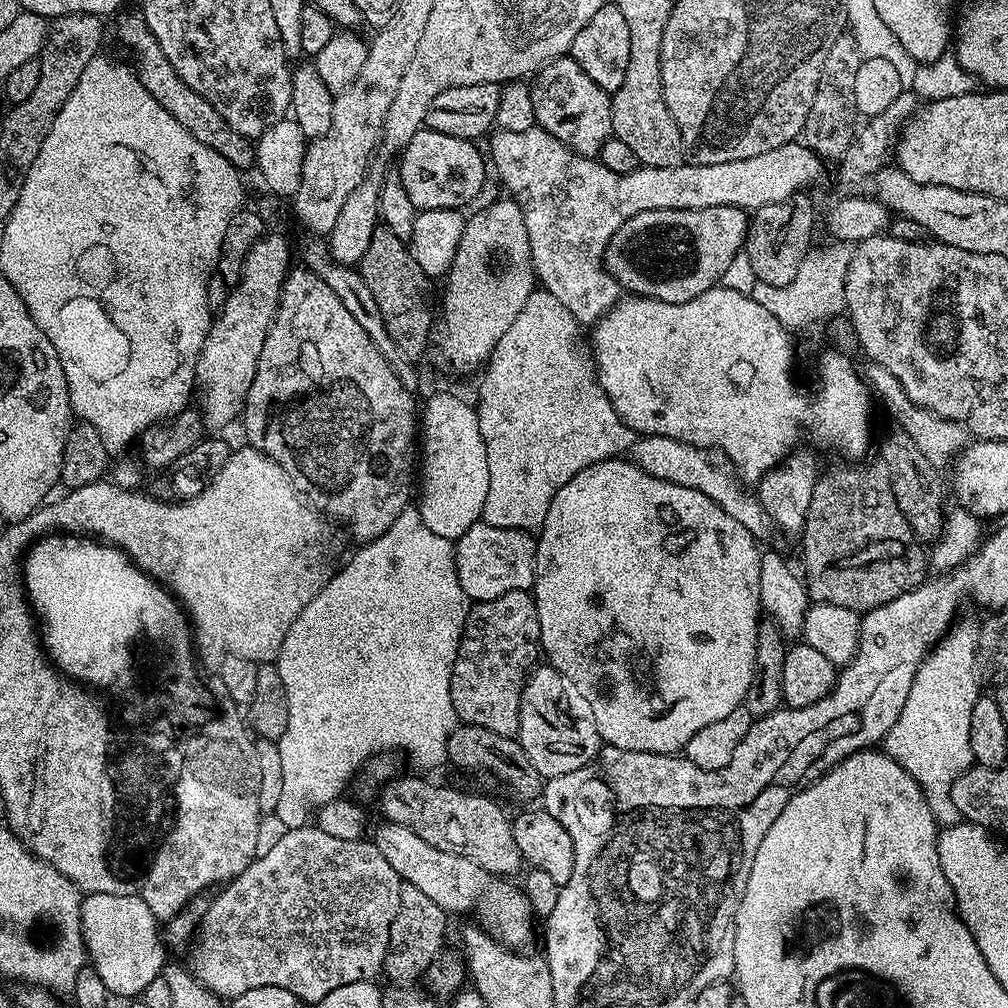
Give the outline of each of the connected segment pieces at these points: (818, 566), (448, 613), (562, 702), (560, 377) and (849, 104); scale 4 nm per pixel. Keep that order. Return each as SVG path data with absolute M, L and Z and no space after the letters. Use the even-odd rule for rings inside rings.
M864 462L848 463L852 464L836 464L833 468L828 468L825 472L823 469L819 473L814 486L814 498L810 498L810 510L806 510L806 522L804 523L804 531L802 533L805 564L805 568L802 568L802 579L807 587L812 604L846 606L852 612L863 614L872 608L877 608L894 598L898 598L898 594L906 594L910 590L917 588L919 584L924 583L926 579L924 571L929 571L930 564L926 559L925 545L917 540L914 530L910 530L910 522L906 522L902 510L898 510L898 498L894 498L894 490L892 489L890 474L886 470L886 466L882 462L875 462L876 464L860 464Z
M410 506L394 518L394 526L386 530L378 538L367 541L348 561L337 567L336 573L318 590L318 594L308 603L306 610L294 618L290 630L280 647L280 653L274 661L278 674L282 674L282 686L286 686L286 702L290 710L290 718L286 722L286 734L279 740L282 754L282 794L278 797L278 806L274 813L284 826L300 826L313 810L320 809L326 802L341 799L356 771L363 769L368 761L377 754L392 754L392 751L405 752L416 764L425 764L428 768L436 768L448 760L448 739L456 728L458 717L454 710L454 702L450 698L450 678L456 651L464 633L464 623L468 617L470 601L458 582L456 569L456 550L453 541L434 534L426 522L422 522L419 507Z
M540 662L528 673L528 681L524 683L522 690L518 739L522 750L526 750L526 758L530 758L530 762L534 762L534 770L538 770L538 774L542 778L570 774L570 770L578 770L582 766L586 766L600 753L602 747L595 724L588 722L585 723L585 728L576 728L571 714L568 713L568 700L564 697L564 688L566 692L564 675L551 664Z
M537 287L488 357L480 380L480 397L474 400L478 430L482 430L482 442L486 442L486 462L490 462L490 490L486 493L483 523L495 528L539 529L554 494L574 474L603 460L623 457L635 442L638 434L614 410L596 378L593 353L580 345L580 332L581 325L562 301Z
M841 31L840 36L830 46L826 62L822 62L822 74L818 78L818 90L814 94L814 106L810 106L810 118L802 133L803 143L825 161L839 161L852 145L858 131L858 113L854 102L854 77L861 62L860 51L851 31Z

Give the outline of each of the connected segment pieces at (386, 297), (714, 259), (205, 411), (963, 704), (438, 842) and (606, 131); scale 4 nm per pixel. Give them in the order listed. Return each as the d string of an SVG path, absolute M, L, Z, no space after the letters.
M377 226L374 238L370 238L366 254L362 254L358 271L378 304L378 310L381 311L382 320L390 338L393 339L397 353L405 361L418 361L419 356L428 348L428 339L431 336L433 339L434 316L432 320L432 308L424 297L430 278L422 270L422 266L414 262L411 247L406 246L405 241L399 240L394 234L390 234L388 228Z
M710 206L702 210L642 210L642 214L634 214L634 218L630 218L624 225L616 231L614 238L610 238L610 242L604 251L604 271L612 273L617 284L625 293L635 294L637 296L649 296L655 300L662 302L690 302L690 298L698 298L698 294L702 294L706 290L717 287L723 281L726 274L726 268L733 261L734 256L741 252L744 247L744 241L748 238L748 226L750 216L743 208L735 208L734 206Z
M269 235L260 239L246 254L240 271L240 281L231 289L220 308L220 316L208 326L208 333L196 363L196 382L199 415L205 429L224 428L244 410L244 399L254 382L254 370L258 370L258 354L266 343L266 334L276 317L280 305L280 291L293 263L292 252L280 236Z
M962 620L918 666L910 686L910 698L906 698L898 722L894 722L882 741L883 751L894 757L906 774L918 782L932 817L940 826L959 824L962 820L958 806L954 806L952 787L957 778L974 764L970 750L970 714L974 711L974 702L982 695L982 684L976 671L980 624Z
M399 776L381 787L384 789L380 792L380 808L384 811L385 821L414 830L422 842L430 842L430 846L438 846L438 850L446 850L450 854L478 862L482 870L491 872L494 876L508 878L513 875L511 872L522 868L520 851L518 846L514 846L514 830L509 813L504 813L490 797L479 796L476 792L459 792L456 788L443 788L440 784L427 784L416 776Z
M571 54L560 56L544 65L539 72L535 73L531 81L532 101L534 102L534 114L539 127L545 128L554 138L558 138L567 148L573 148L580 156L599 157L604 141L612 136L612 97L609 92L602 90L598 82L594 82L586 75L586 70L578 66Z

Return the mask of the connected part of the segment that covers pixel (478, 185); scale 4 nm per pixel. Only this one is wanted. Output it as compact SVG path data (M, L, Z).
M421 127L399 153L400 185L410 194L410 202L418 210L439 208L463 209L484 188L486 156L470 140L454 138L454 134L438 134L438 130Z

